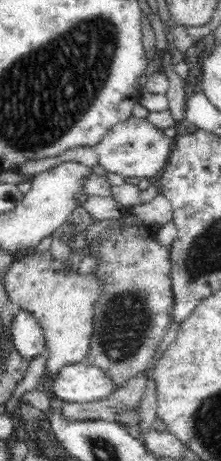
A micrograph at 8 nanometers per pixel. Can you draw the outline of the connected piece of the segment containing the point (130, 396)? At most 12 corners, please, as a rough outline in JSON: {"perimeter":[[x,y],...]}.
{"perimeter":[[143,373],[125,387],[93,403],[65,403],[69,421],[119,423],[137,411],[149,377]]}

